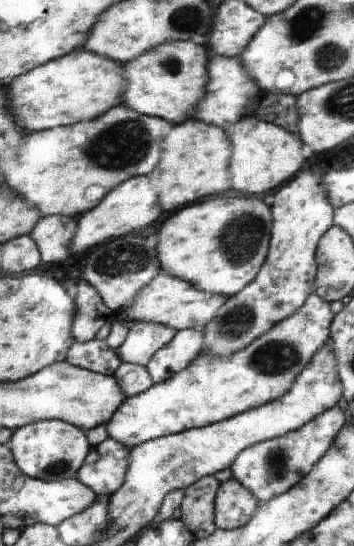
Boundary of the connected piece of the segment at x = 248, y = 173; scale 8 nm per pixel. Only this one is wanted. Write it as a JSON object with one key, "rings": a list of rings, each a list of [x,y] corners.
{"rings":[[[244,116],[228,129],[233,143],[230,170],[232,182],[236,190],[242,194],[264,194],[284,185],[304,164],[302,158],[303,140],[292,136],[291,131],[284,130],[272,122],[264,122],[260,118]]]}

